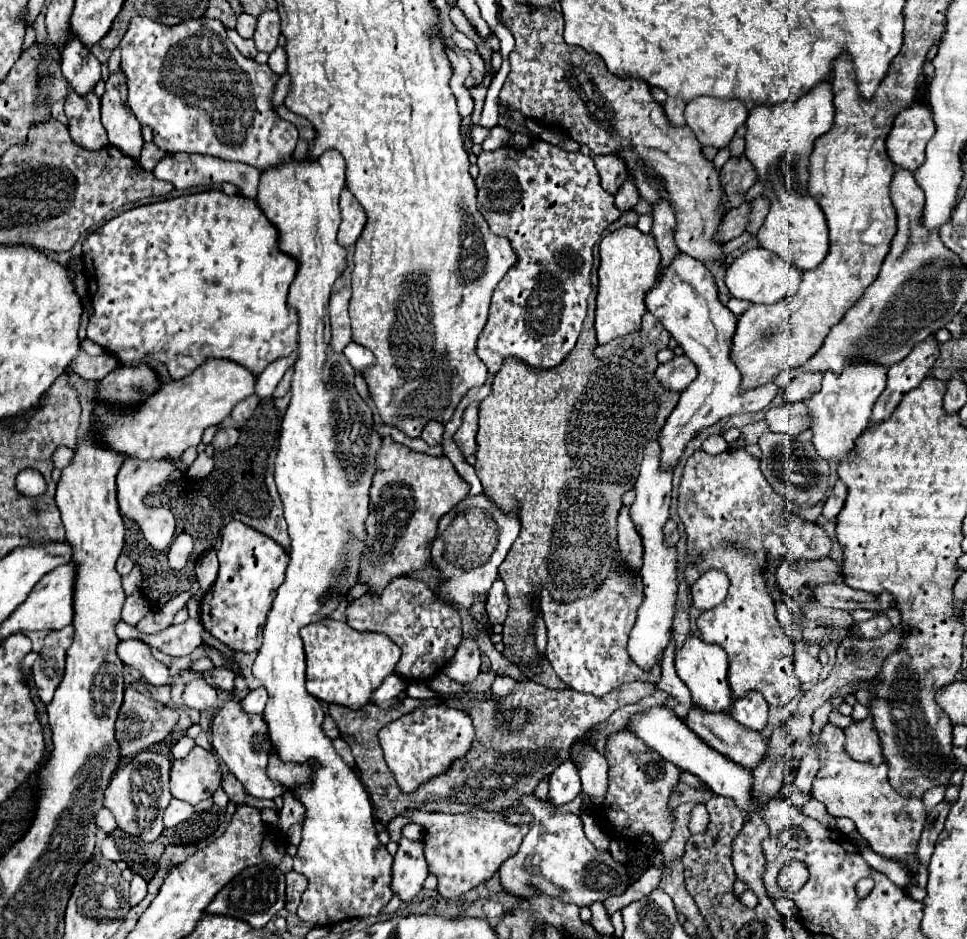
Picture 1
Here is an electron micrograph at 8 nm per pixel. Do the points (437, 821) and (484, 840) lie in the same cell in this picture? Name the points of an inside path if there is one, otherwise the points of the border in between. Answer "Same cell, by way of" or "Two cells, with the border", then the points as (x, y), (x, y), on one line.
Same cell, by way of (448, 824)

